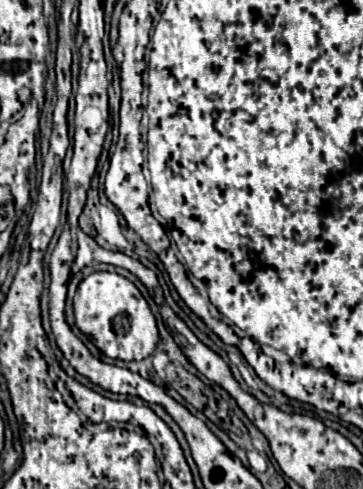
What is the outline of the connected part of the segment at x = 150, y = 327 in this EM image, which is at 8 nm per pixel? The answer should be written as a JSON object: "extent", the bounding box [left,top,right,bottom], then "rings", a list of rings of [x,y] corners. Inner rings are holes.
{"extent":[74,272,158,362],"rings":[[[94,272],[86,280],[80,282],[76,296],[74,296],[74,316],[76,316],[76,326],[90,338],[90,342],[108,358],[120,358],[124,362],[130,360],[144,360],[148,358],[158,344],[158,328],[156,328],[156,318],[140,294],[140,290],[124,276],[114,274],[114,272]]]}

